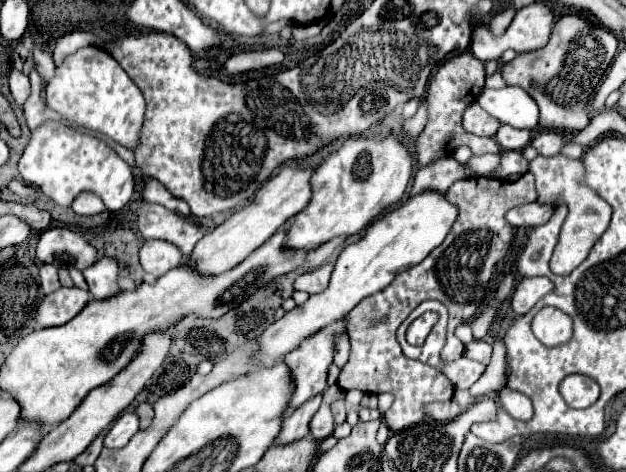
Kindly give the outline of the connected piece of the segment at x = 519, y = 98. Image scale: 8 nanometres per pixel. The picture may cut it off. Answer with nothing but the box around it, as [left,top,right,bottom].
[477,87,539,129]

